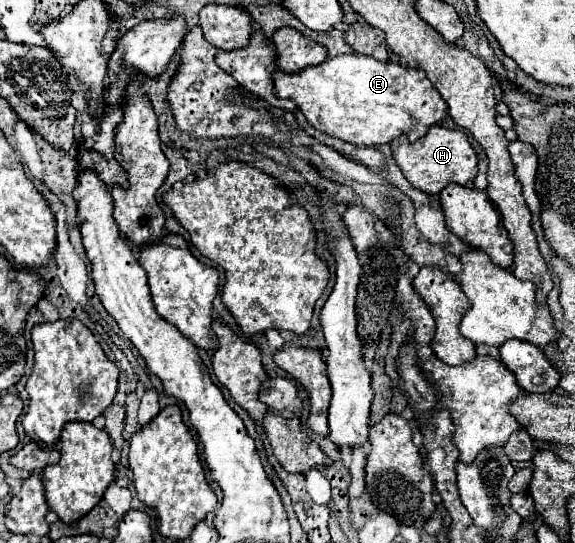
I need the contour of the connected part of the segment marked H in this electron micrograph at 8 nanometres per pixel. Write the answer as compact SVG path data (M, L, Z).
M435 125L429 129L425 137L421 137L415 143L409 143L407 137L397 137L391 141L391 151L401 167L407 181L429 195L439 195L449 183L467 185L477 175L477 153L473 151L467 135L461 129L447 129L441 125Z

